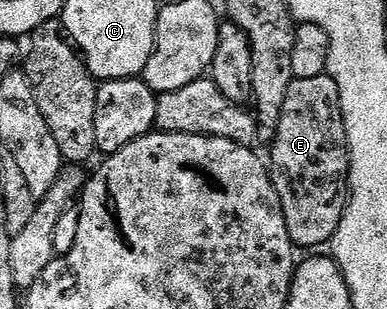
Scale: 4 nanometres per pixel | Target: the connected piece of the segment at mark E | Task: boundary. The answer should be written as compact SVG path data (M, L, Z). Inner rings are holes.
M323 73L307 79L291 78L284 93L276 137L269 147L270 184L278 195L282 220L288 229L291 243L298 249L322 247L325 243L327 246L333 240L346 212L346 200L350 198L350 152L346 149L346 130L342 124L342 109L338 106L338 90L329 75Z

